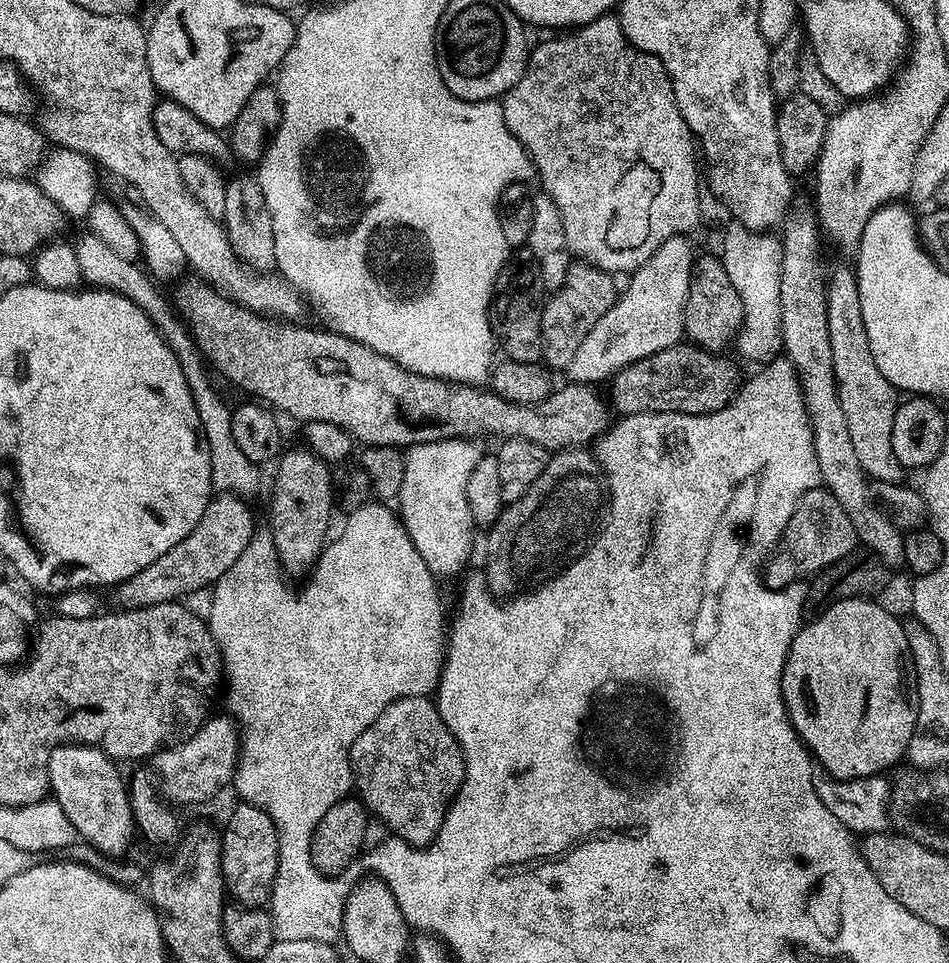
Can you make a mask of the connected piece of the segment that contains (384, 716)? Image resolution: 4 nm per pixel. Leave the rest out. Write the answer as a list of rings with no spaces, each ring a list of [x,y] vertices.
[[[411,696],[394,701],[380,711],[369,728],[358,734],[350,753],[352,778],[359,799],[364,801],[375,819],[377,816],[392,831],[389,833],[393,837],[413,846],[427,846],[432,843],[437,828],[444,820],[450,797],[455,795],[464,779],[464,759],[460,755],[460,747],[456,744],[456,739],[448,733],[442,718],[438,717],[436,724],[428,724],[428,720],[420,720],[420,724],[416,724],[416,716],[424,716],[430,703],[432,700],[428,696]]]

